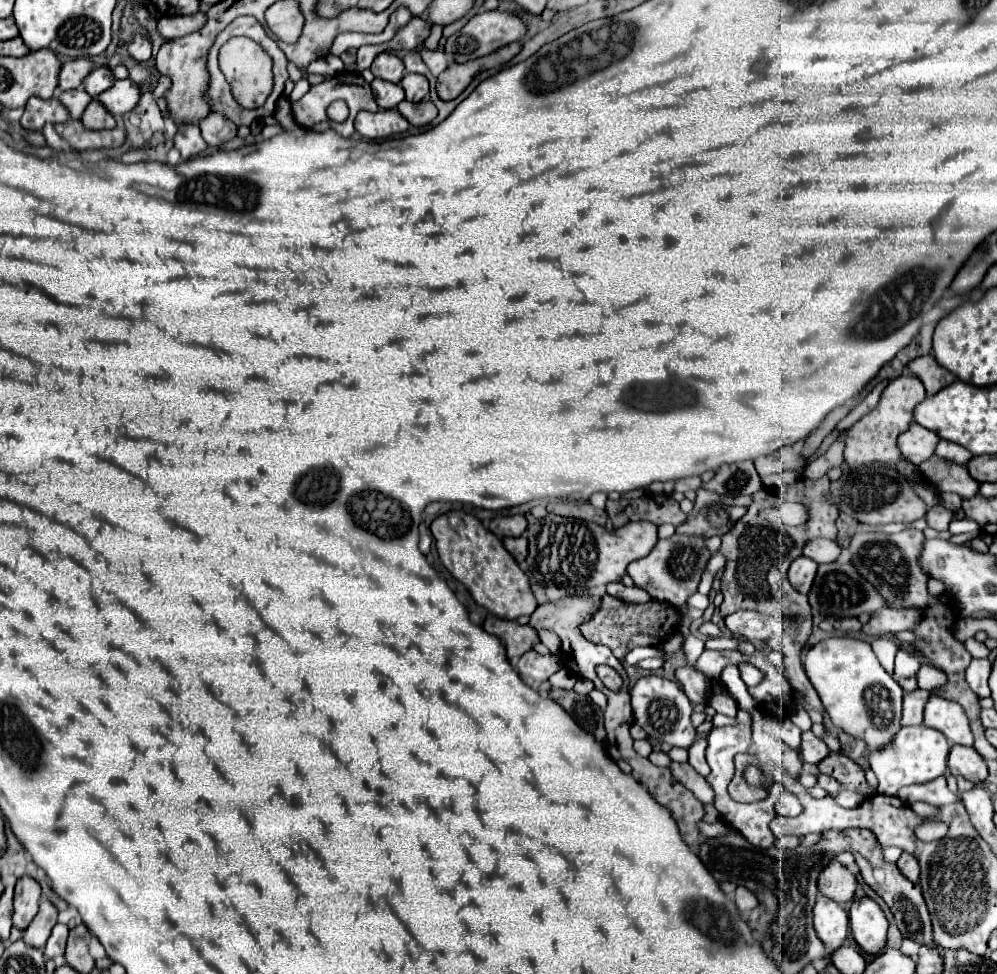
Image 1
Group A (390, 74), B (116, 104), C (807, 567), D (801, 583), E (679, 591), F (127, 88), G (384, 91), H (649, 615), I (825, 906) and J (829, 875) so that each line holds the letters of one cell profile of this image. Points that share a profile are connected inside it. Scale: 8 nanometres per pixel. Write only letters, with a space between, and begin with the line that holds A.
A
B F
C D
E
G
H
I
J

